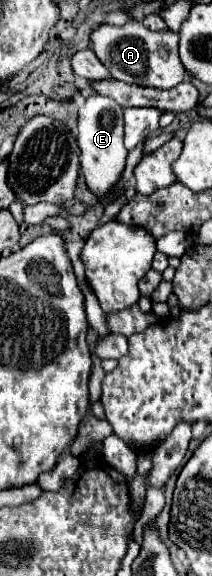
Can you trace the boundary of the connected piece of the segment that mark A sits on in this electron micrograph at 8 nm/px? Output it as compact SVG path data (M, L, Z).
M129 20L123 26L101 24L91 34L91 50L107 66L109 74L115 80L149 86L149 88L173 88L185 80L187 70L179 60L179 36L171 30L151 32L141 22Z

